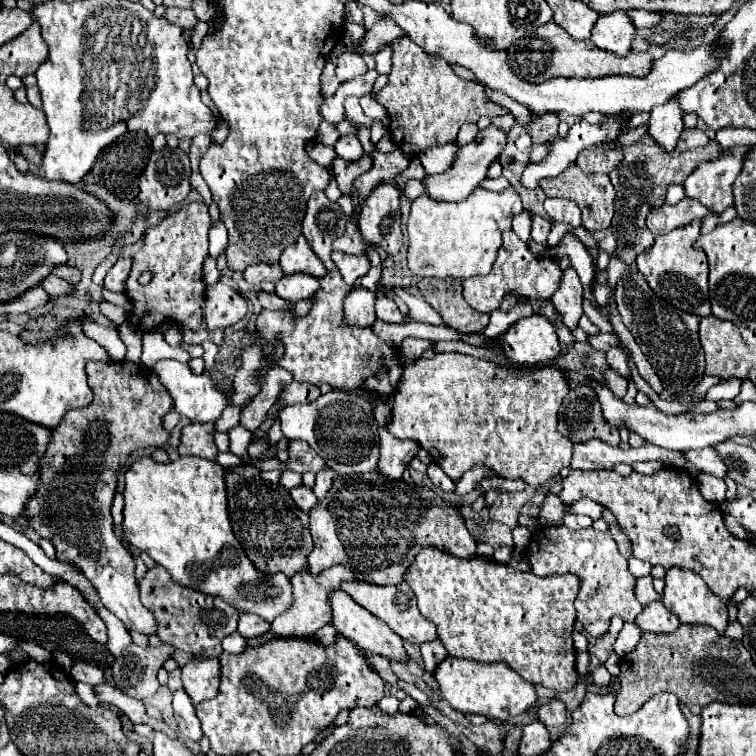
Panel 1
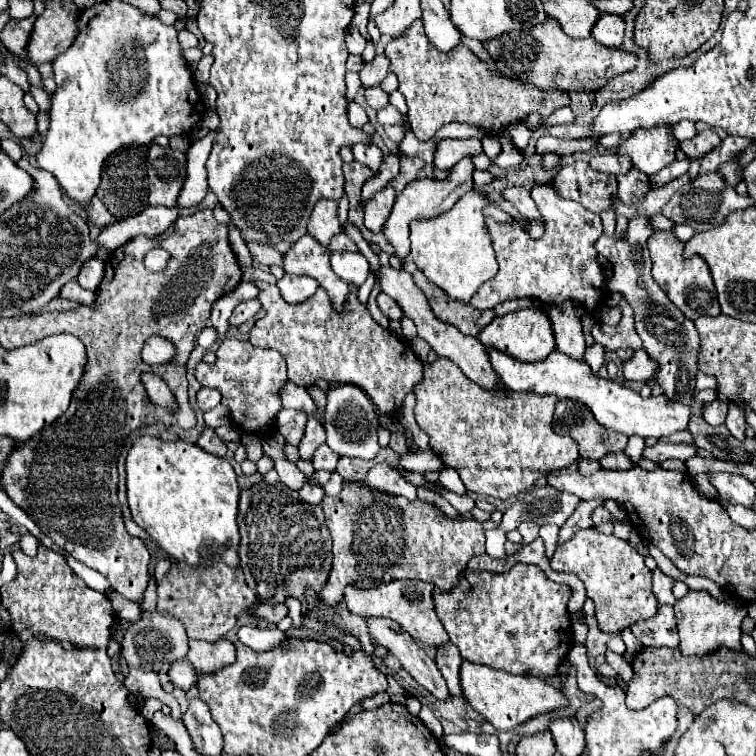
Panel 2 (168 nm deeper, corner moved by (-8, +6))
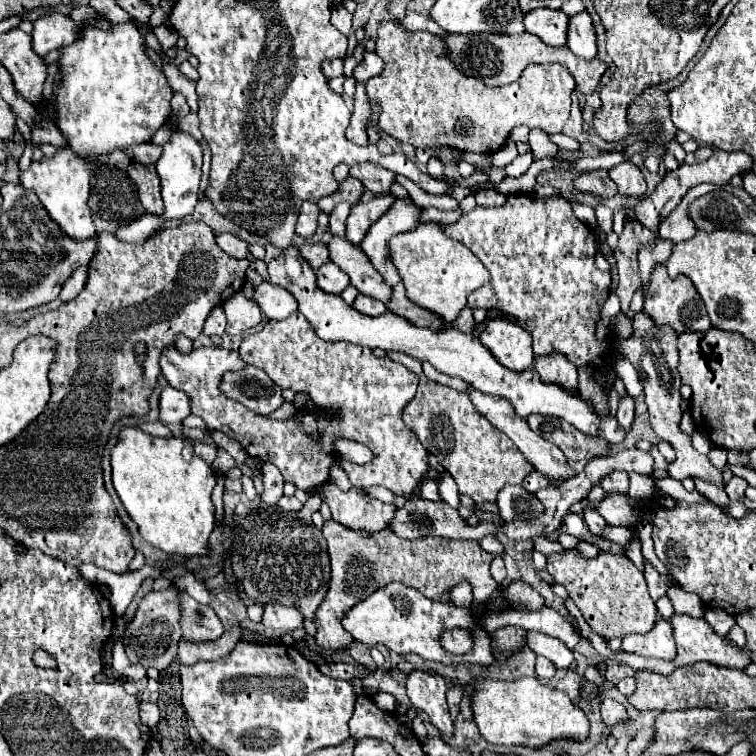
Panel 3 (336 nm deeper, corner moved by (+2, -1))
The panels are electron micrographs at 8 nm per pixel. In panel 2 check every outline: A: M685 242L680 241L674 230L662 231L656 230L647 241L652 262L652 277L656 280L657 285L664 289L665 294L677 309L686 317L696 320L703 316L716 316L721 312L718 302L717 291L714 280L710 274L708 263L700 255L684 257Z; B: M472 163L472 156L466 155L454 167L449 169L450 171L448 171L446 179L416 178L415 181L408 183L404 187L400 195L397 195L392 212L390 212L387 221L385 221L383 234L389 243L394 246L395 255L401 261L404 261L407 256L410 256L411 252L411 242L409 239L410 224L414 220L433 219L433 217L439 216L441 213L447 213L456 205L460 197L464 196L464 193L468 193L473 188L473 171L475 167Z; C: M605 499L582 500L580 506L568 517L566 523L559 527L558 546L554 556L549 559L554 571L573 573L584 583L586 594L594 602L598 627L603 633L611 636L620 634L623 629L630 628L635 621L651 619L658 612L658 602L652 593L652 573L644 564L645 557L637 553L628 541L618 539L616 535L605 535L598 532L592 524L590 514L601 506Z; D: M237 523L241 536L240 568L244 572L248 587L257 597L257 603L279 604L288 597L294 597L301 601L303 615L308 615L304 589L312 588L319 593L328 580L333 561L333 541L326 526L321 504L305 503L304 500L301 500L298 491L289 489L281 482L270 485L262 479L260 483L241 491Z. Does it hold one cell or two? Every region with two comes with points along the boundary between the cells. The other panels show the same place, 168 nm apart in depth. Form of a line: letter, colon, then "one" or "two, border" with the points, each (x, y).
A: one
B: one
C: two, border (592, 526), (581, 528), (570, 538), (558, 544)
D: one

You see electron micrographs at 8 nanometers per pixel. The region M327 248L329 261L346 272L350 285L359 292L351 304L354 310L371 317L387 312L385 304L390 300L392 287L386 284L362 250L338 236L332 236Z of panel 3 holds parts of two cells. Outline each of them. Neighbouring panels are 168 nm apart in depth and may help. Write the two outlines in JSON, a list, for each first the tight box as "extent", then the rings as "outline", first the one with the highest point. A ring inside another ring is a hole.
[{"extent":[327,236,392,305],"outline":[[[332,236],[327,248],[329,261],[346,272],[350,285],[362,295],[374,297],[384,305],[388,303],[392,287],[386,284],[360,248],[338,236]]]},{"extent":[351,295,387,317],"outline":[[[362,295],[356,296],[354,303],[351,304],[354,310],[358,310],[361,314],[366,316],[376,317],[387,312],[386,305],[383,302],[375,300],[374,297]]]}]

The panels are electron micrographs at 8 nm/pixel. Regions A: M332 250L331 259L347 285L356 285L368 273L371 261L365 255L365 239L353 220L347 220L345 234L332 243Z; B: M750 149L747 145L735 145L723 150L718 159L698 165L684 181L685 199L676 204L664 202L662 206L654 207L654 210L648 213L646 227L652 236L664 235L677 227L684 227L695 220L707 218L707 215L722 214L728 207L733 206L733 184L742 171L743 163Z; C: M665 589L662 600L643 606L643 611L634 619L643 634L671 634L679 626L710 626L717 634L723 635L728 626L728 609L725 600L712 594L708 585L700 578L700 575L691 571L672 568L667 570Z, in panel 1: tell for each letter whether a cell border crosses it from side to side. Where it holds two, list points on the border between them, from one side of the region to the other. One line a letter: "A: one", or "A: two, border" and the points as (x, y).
A: two, border (333, 251), (340, 250), (351, 254), (364, 254)
B: two, border (685, 198), (698, 199), (713, 213)
C: two, border (661, 601), (672, 613), (681, 624)

